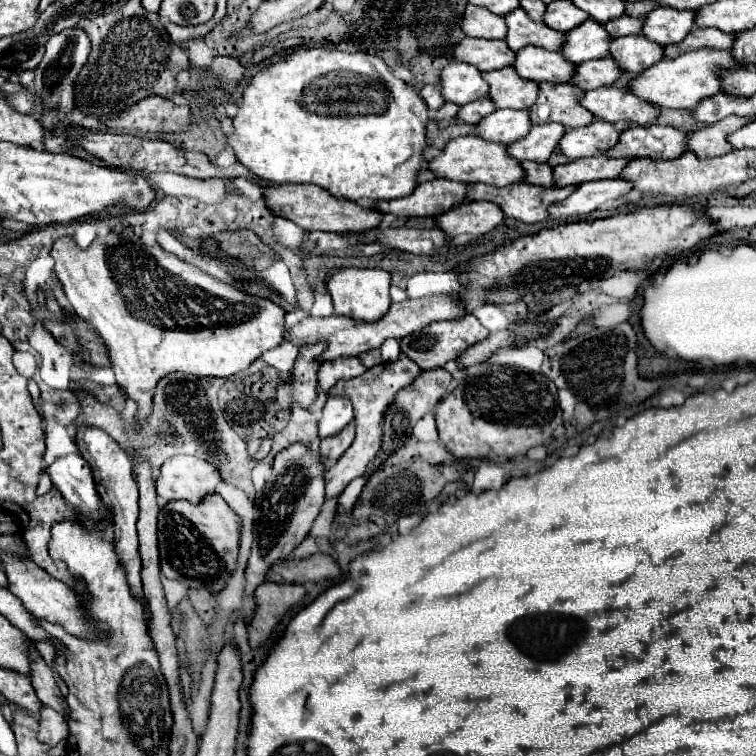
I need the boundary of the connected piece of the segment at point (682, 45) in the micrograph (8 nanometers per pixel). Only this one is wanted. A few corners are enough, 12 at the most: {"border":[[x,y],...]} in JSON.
{"border":[[694,29],[684,41],[666,45],[664,55],[714,47],[730,49],[736,33]]}

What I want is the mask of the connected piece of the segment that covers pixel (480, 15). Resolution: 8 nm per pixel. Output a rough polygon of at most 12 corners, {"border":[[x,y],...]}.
{"border":[[468,5],[462,29],[470,37],[504,39],[506,21]]}

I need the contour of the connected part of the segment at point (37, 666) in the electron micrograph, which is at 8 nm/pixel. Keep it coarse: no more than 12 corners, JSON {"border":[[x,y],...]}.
{"border":[[36,647],[32,657],[32,687],[46,707],[66,715],[54,671]]}

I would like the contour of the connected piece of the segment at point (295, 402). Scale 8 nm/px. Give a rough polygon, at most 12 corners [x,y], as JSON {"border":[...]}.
{"border":[[326,341],[300,347],[290,379],[276,389],[284,411],[316,401]]}

